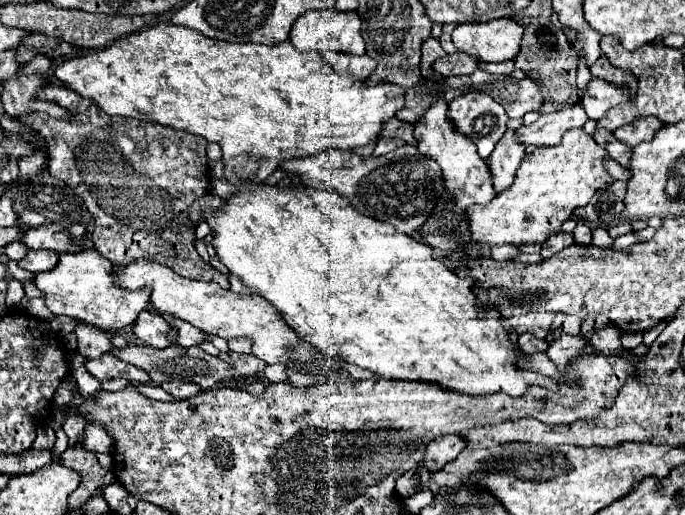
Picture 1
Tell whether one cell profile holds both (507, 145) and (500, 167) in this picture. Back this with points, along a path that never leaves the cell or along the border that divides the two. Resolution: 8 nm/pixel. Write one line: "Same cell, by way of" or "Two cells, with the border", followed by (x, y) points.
Same cell, by way of (497, 165)

